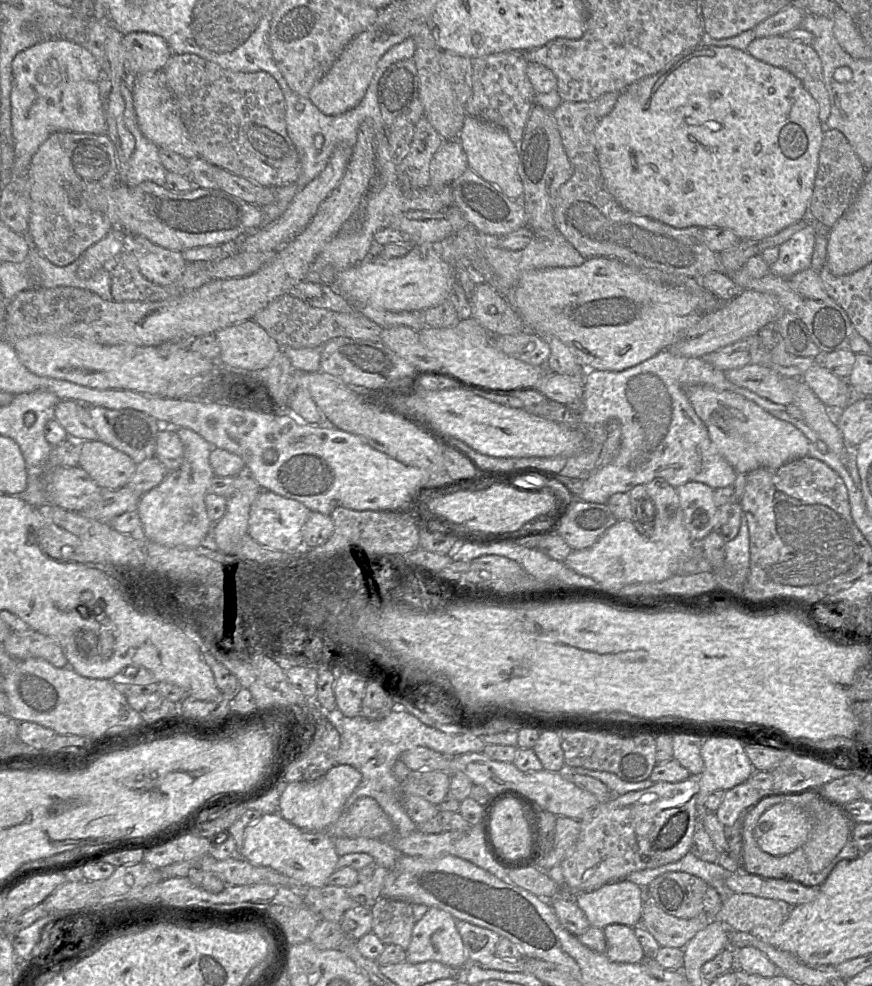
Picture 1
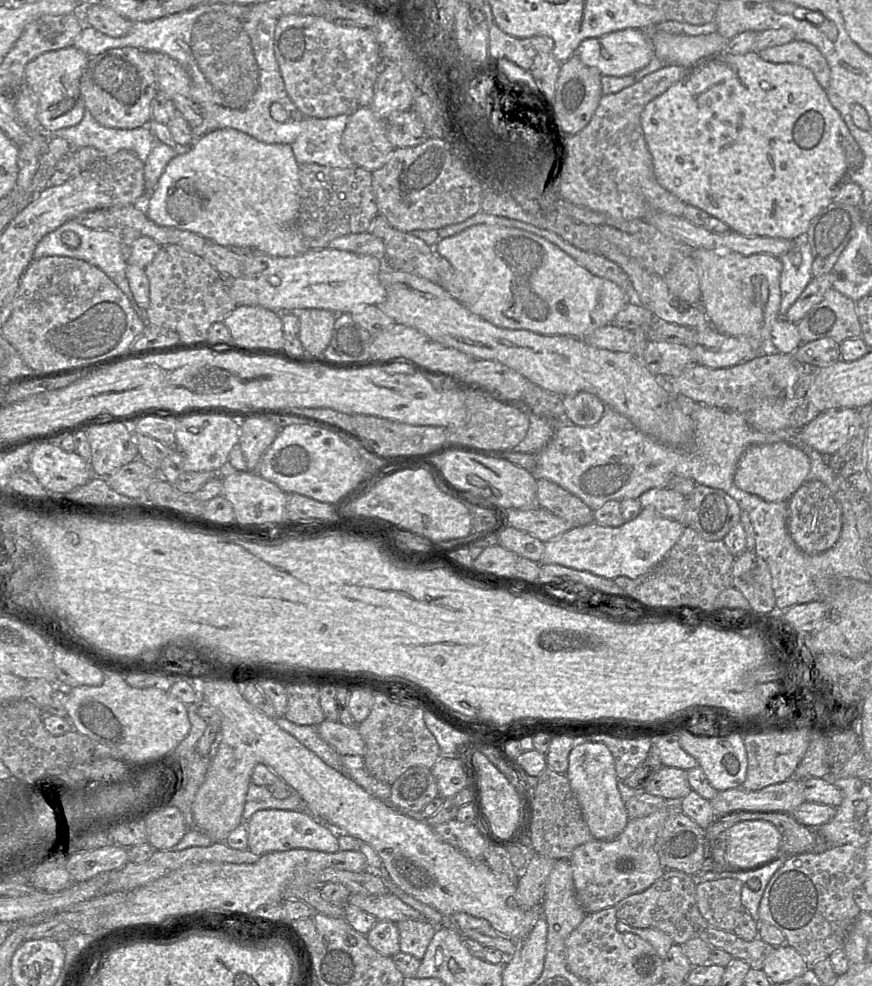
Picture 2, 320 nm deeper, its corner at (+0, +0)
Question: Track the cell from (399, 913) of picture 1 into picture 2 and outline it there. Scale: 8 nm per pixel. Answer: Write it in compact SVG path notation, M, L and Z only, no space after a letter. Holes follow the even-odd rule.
M404 920L396 923L400 951L421 960L433 938L437 926L428 921Z

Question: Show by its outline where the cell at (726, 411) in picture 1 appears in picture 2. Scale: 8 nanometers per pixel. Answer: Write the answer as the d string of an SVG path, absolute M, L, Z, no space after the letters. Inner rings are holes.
M784 442L753 445L744 451L737 462L734 484L767 502L788 501L805 482L809 471L809 457L793 445Z

